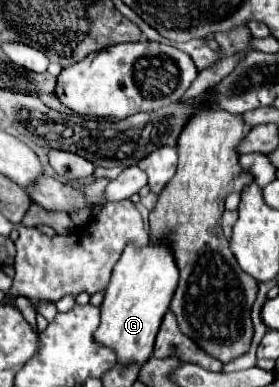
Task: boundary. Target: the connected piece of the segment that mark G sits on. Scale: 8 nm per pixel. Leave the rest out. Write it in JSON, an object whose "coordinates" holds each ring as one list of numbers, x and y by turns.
{"coordinates":[[148,243,144,249,136,249,134,245,126,247,114,265,110,283,104,291,104,301,100,305,100,327,94,331,94,341,110,347,118,357,116,363,120,365,144,365,152,357,154,339,176,285,178,267,166,243]]}

